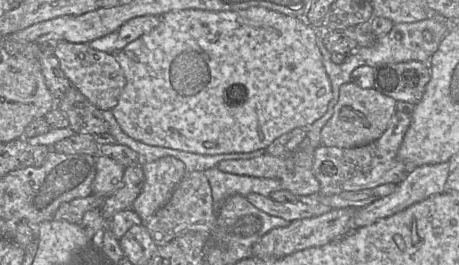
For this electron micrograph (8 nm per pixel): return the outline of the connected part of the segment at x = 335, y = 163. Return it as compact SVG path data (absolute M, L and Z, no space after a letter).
M396 110L385 132L377 140L360 147L338 148L320 145L313 156L313 173L320 184L320 194L335 195L359 191L388 183L399 183L414 168L398 160L398 150L411 124L411 115Z

